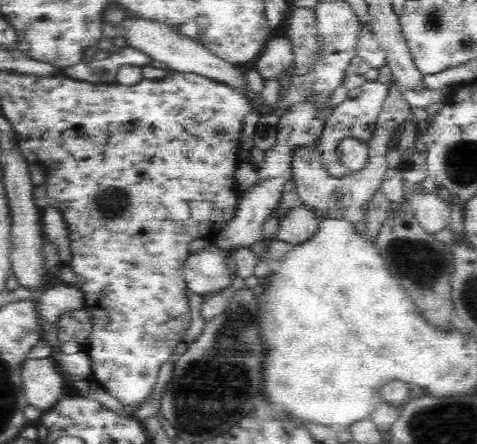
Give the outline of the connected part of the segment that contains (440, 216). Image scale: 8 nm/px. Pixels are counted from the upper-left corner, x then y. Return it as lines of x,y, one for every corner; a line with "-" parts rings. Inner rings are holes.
416,190
406,208
426,232
436,234
451,223
449,206
436,192

